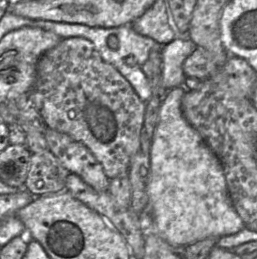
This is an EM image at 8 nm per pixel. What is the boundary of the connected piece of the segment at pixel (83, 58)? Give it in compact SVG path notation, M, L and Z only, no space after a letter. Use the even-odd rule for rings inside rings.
M83 37L64 38L54 48L46 51L37 64L36 81L30 91L30 101L47 128L67 134L89 149L102 165L109 180L129 172L132 158L140 145L146 103L140 100L118 70L101 58L91 41Z

